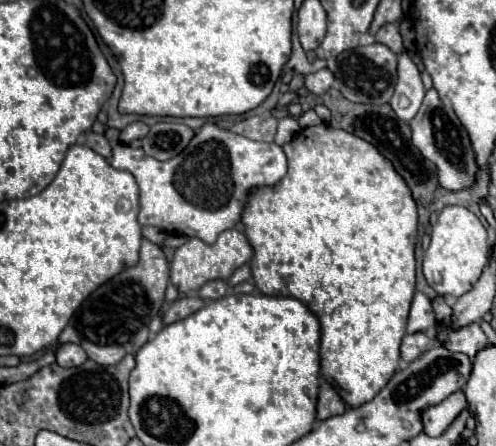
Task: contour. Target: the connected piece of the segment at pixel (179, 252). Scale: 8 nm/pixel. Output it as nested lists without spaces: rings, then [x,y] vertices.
[[[237,229],[223,231],[213,245],[207,245],[201,239],[189,239],[185,245],[175,249],[175,257],[171,261],[171,283],[183,295],[189,295],[189,293],[199,291],[199,287],[203,287],[207,281],[215,281],[215,279],[227,281],[233,275],[233,271],[249,263],[251,257],[253,257],[253,249],[247,237],[239,233]]]

